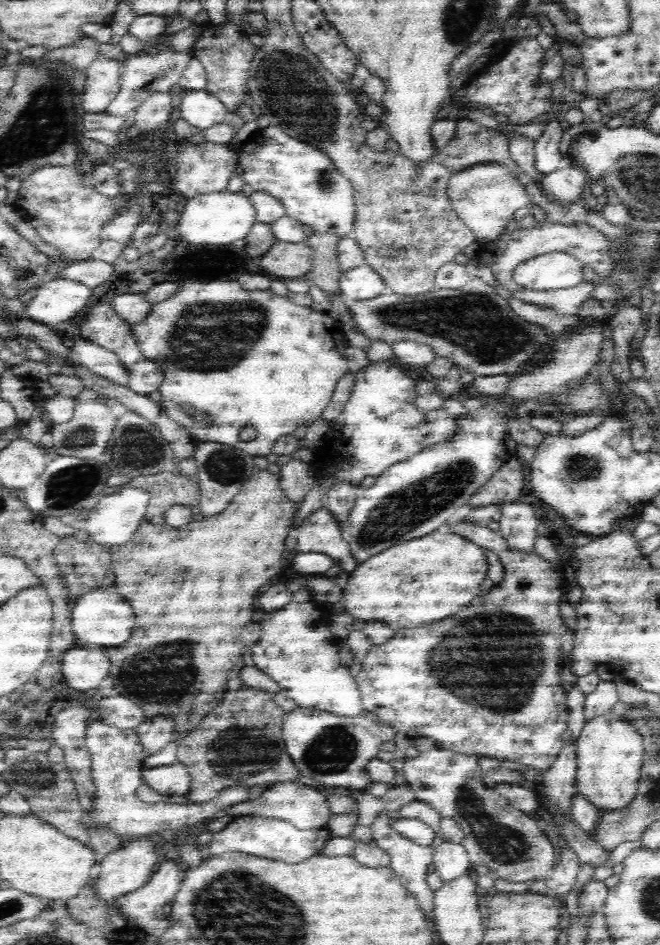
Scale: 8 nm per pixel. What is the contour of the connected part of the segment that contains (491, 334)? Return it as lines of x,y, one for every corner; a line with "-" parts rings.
470,278
470,280
456,290
440,290
435,288
428,294
420,296
396,296
388,288
372,300
360,300
360,302
349,303
356,326
362,333
373,341
384,341
388,345
394,346
400,340
412,340
417,344
424,344
434,352
436,359
446,359
454,365
460,367
464,372
477,376
498,375
519,375
523,373
523,364
541,348
543,344
551,345
548,341
547,332
537,324
526,322
518,316
503,299
496,294
492,285
480,280
480,278

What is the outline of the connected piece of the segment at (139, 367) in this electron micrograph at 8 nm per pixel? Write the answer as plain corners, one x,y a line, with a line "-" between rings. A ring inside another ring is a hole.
143,358
137,364
130,367
130,384
128,388
140,395
149,396
159,391
164,382
164,370
150,358

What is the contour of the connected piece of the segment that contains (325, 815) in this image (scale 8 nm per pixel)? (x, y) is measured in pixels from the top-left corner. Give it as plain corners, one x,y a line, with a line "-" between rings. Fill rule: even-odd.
296,780
276,783
266,789
261,797
253,801
236,803
232,807
234,819
254,815
272,820
288,820
296,829
302,831
328,829
329,821
334,816
326,797
313,787
296,783

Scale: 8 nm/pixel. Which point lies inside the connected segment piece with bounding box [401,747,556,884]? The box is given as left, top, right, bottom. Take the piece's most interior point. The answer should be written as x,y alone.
498,837

